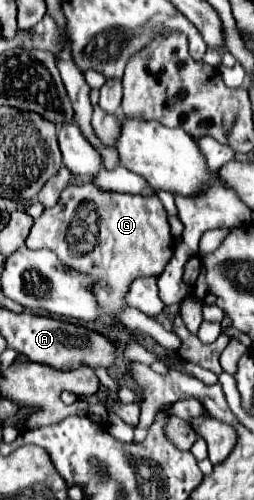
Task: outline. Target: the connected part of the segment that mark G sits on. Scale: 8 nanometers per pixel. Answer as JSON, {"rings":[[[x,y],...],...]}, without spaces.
{"rings":[[[92,183],[68,185],[58,203],[34,221],[26,247],[46,247],[66,265],[94,277],[98,281],[94,293],[100,311],[112,317],[114,323],[120,323],[118,311],[126,307],[124,293],[128,293],[128,283],[136,277],[160,277],[164,265],[168,265],[174,255],[174,239],[166,219],[166,209],[158,197],[106,193]]]}

